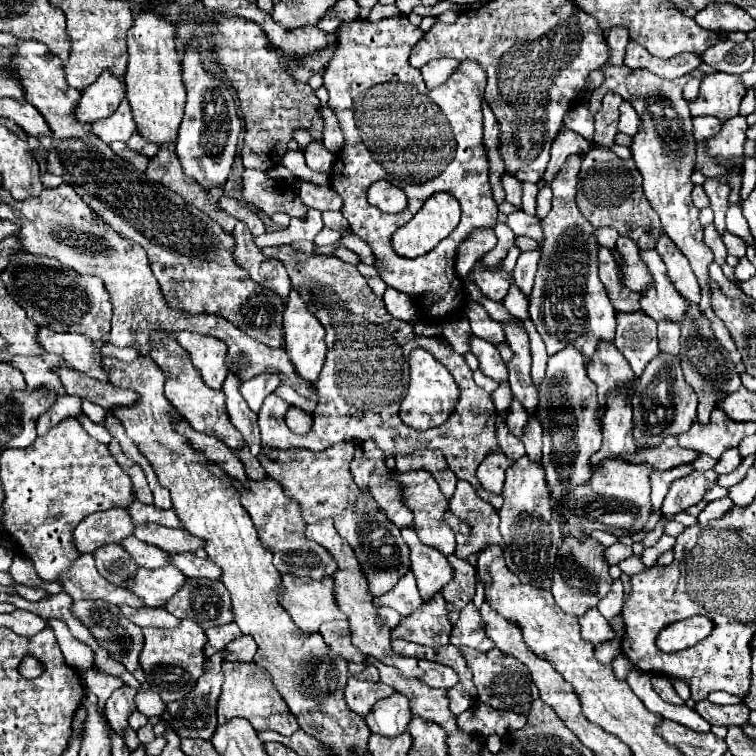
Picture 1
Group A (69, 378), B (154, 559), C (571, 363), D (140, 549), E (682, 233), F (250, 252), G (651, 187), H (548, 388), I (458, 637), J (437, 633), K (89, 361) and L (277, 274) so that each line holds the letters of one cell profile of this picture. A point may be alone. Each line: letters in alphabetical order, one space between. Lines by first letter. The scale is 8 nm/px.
A
B D
C H
E G
F L
I
J
K

